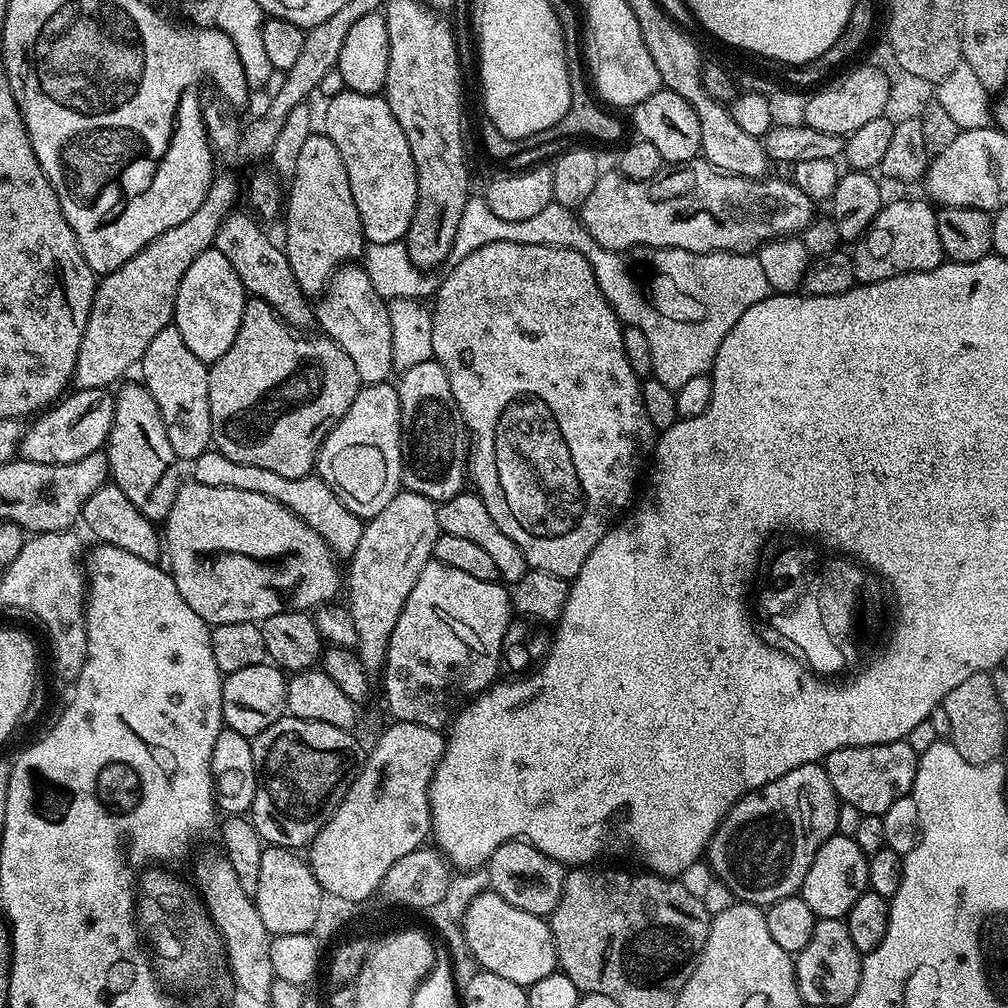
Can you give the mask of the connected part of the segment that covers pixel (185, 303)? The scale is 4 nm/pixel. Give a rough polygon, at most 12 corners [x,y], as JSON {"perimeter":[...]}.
{"perimeter":[[215,246],[182,274],[174,326],[215,364],[246,293]]}

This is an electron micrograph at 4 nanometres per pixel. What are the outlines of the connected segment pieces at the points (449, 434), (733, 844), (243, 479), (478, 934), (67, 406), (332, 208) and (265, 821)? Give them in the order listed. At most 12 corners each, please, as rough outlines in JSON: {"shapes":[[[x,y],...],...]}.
{"shapes":[[[434,358],[398,378],[403,487],[466,484],[466,429]],[[823,763],[746,793],[706,861],[737,901],[797,895],[841,803]],[[215,450],[191,461],[191,479],[274,498],[351,558],[361,517],[315,474],[282,478]],[[496,892],[464,912],[483,971],[525,986],[557,971],[549,921]],[[106,388],[69,391],[25,427],[19,459],[78,462],[114,422]],[[306,138],[282,247],[316,298],[366,241],[342,154]],[[285,714],[252,740],[250,819],[304,850],[362,763],[351,731]]]}

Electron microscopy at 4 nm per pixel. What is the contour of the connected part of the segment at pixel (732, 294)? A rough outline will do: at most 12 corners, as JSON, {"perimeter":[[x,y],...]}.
{"perimeter":[[483,198],[451,259],[490,242],[573,248],[651,375],[711,373],[734,322],[770,295],[755,254],[594,242],[555,202],[506,222]]}

